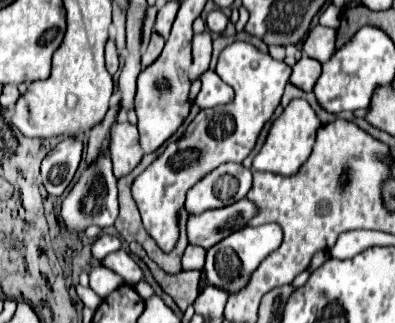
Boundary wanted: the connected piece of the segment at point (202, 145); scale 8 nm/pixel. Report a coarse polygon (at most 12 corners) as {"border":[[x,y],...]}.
{"border":[[244,42],[244,102],[200,112],[134,180],[142,224],[178,242],[188,188],[244,162],[288,64]]}

